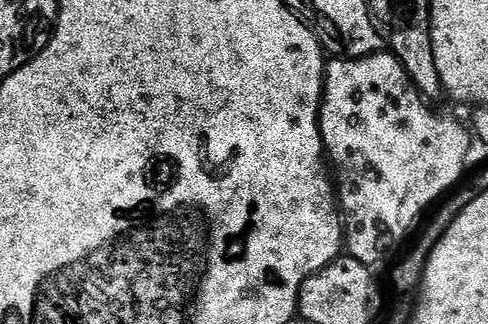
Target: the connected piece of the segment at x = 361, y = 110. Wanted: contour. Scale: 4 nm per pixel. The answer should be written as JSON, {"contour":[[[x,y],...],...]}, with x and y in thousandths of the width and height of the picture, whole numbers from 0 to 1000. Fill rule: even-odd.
{"contour":[[[779,154],[762,173],[750,173],[738,185],[686,179],[668,201],[662,225],[662,312],[654,330],[654,398],[662,429],[662,463],[676,515],[682,522],[682,565],[691,583],[695,648],[703,670],[709,787],[732,796],[732,809],[740,809],[750,827],[768,833],[775,830],[775,815],[789,812],[832,747],[842,701],[859,679],[859,664],[883,627],[889,633],[902,611],[914,608],[943,565],[939,556],[949,543],[949,515],[955,512],[957,478],[965,469],[967,410],[961,404],[959,386],[955,395],[936,361],[914,358],[908,346],[889,346],[883,333],[889,330],[861,296],[859,281],[850,272],[850,256],[838,241],[834,207],[826,201],[826,188],[799,157]]]}

